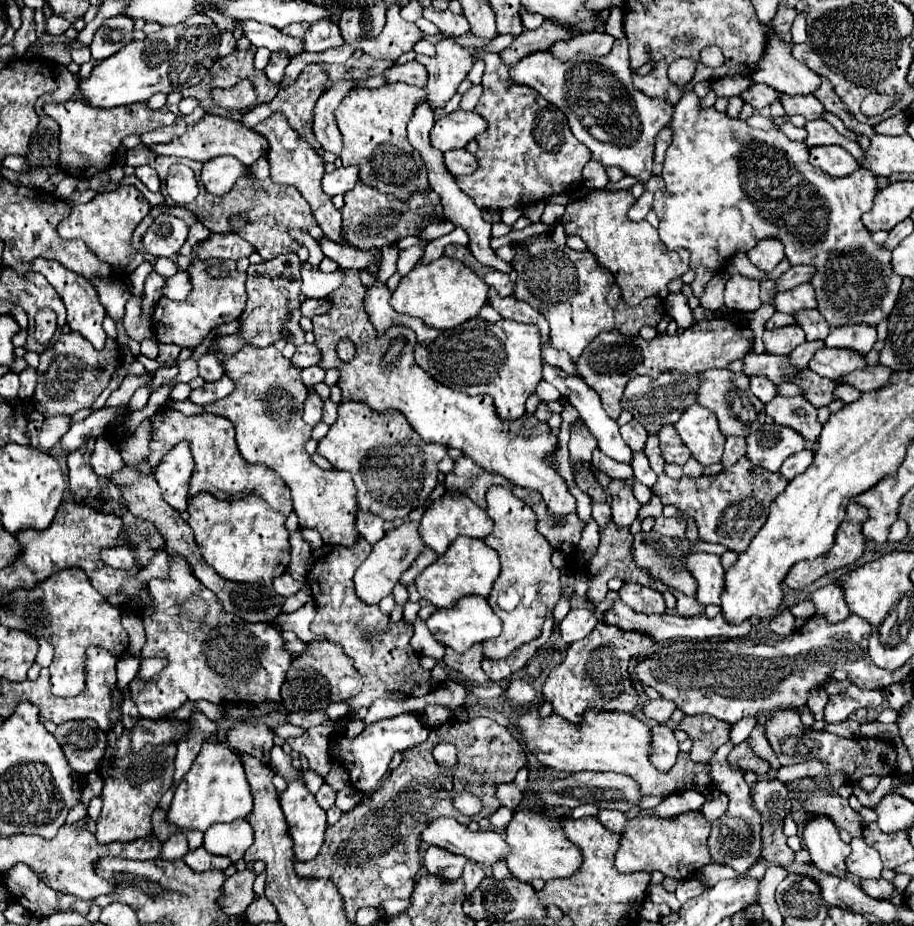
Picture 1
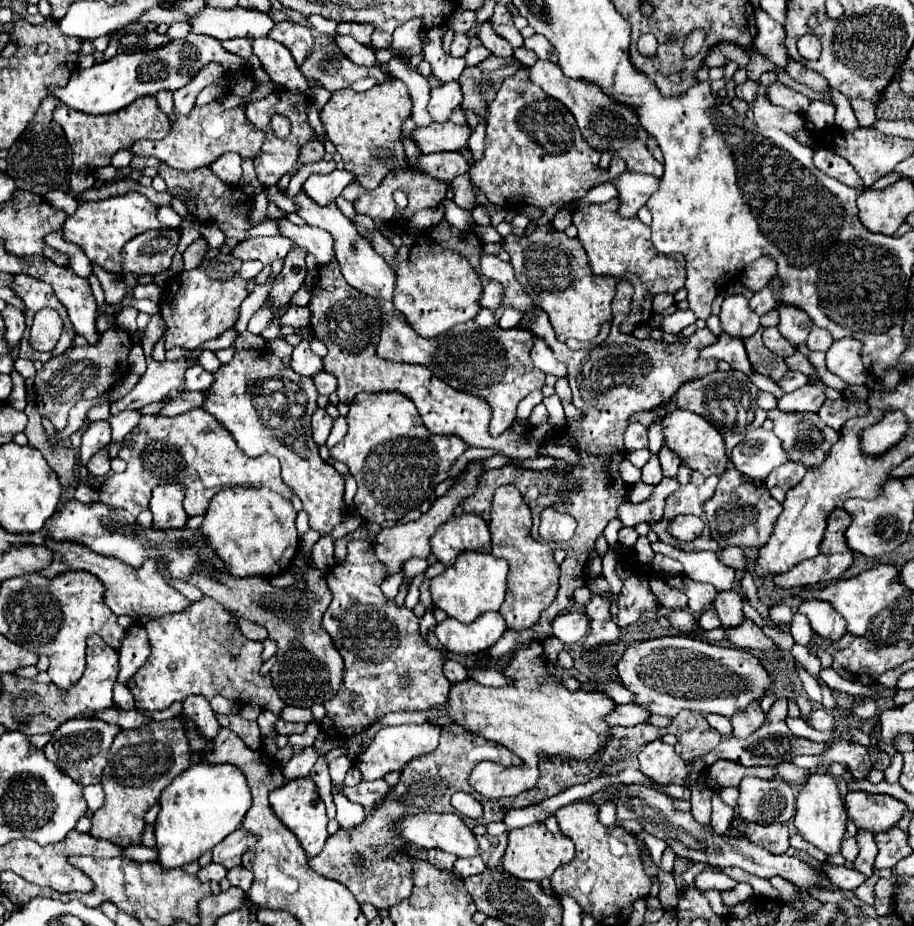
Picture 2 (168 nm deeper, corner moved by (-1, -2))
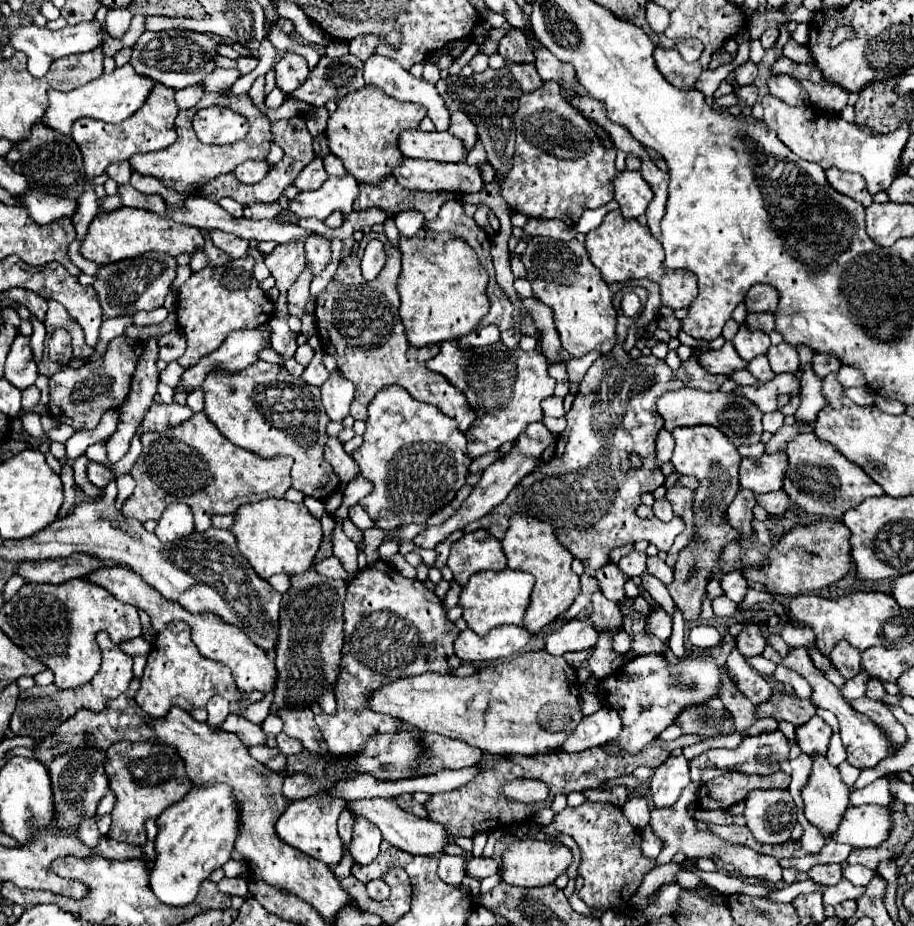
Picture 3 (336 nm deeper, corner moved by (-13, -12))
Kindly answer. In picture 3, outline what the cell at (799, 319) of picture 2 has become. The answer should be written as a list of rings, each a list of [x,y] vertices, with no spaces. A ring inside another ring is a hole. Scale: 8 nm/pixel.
[[[797,349],[799,357],[801,357],[801,369],[803,369],[803,377],[801,377],[801,391],[799,391],[799,399],[801,405],[795,413],[795,423],[797,425],[809,425],[811,421],[815,421],[819,407],[823,407],[823,395],[821,395],[821,381],[819,377],[815,377],[815,373],[811,373],[811,349]]]

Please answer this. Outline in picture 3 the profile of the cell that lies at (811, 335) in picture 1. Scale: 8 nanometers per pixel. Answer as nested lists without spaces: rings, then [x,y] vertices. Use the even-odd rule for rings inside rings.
[[[815,355],[811,359],[811,367],[815,371],[815,375],[823,381],[829,373],[837,373],[839,371],[839,361],[835,361],[835,357],[823,357],[823,355]]]

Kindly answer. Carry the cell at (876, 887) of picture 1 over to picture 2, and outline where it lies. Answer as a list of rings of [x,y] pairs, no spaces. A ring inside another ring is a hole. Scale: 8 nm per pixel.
[[[823,865],[823,871],[831,879],[831,883],[843,891],[855,891],[859,885],[863,885],[867,881],[867,877],[863,873],[859,873],[857,869],[847,869],[841,865],[839,867],[837,865]]]

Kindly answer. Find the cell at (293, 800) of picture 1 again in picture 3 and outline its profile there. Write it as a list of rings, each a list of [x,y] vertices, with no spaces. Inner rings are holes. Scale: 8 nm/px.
[[[311,795],[299,801],[291,801],[275,823],[277,837],[313,859],[335,865],[343,857],[343,843],[337,833],[337,817],[345,809],[345,805],[347,803],[343,799],[331,799],[327,795]]]

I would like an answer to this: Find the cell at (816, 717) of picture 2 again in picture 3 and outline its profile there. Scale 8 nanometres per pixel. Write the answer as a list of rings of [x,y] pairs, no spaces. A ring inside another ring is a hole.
[[[815,715],[805,725],[795,729],[795,743],[799,745],[801,753],[827,753],[831,733],[831,727],[819,715]]]

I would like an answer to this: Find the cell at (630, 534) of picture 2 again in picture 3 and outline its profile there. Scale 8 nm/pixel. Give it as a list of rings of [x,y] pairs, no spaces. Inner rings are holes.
[[[631,551],[629,555],[621,557],[621,561],[617,563],[619,569],[631,577],[639,577],[643,571],[645,571],[645,561],[647,561],[647,555],[645,553],[637,553],[637,551]]]

